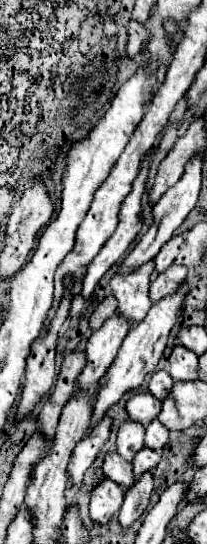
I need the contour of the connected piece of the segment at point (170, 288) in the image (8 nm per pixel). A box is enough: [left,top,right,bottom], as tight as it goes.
[149,266,189,302]

